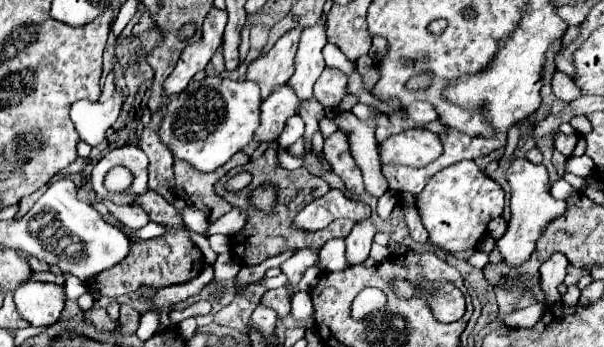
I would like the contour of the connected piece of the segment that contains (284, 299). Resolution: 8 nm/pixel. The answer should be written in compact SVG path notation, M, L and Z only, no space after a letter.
M284 288L266 290L266 294L262 296L260 304L272 308L278 314L278 318L284 318L290 312L290 294Z

